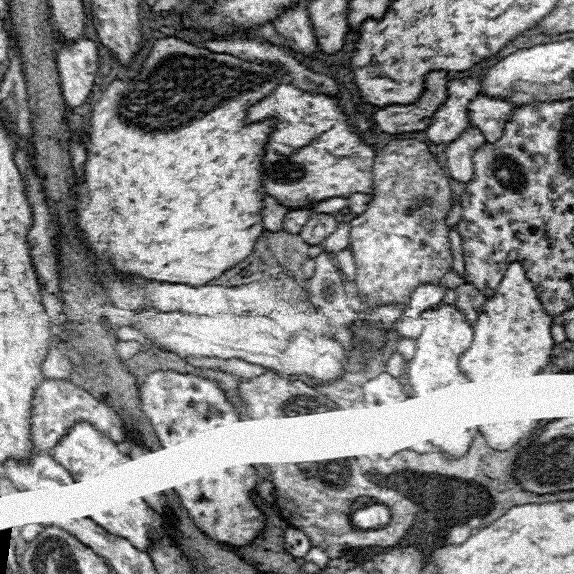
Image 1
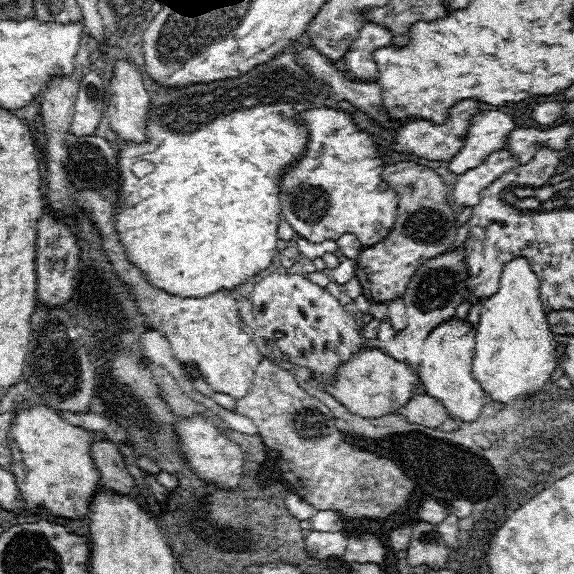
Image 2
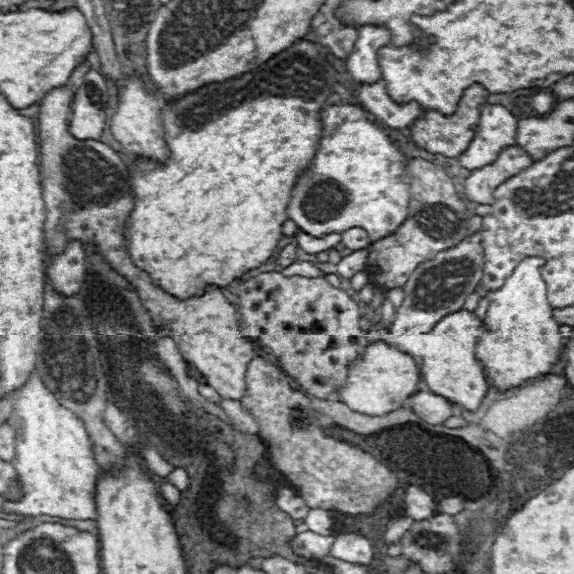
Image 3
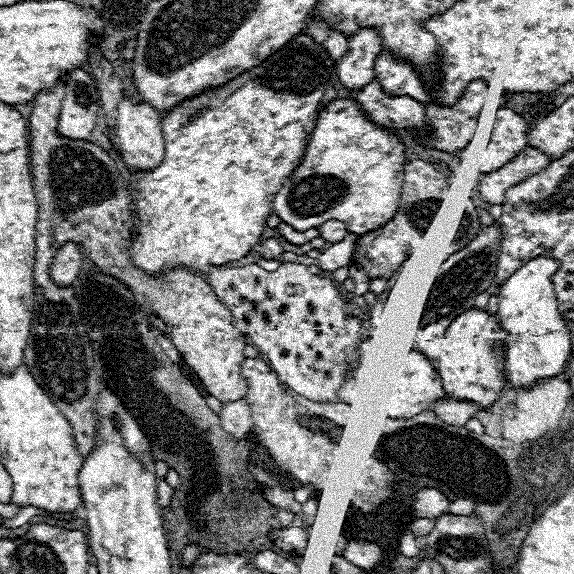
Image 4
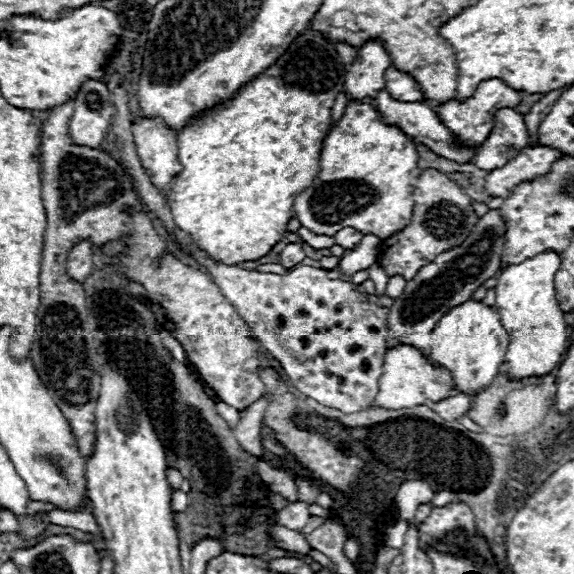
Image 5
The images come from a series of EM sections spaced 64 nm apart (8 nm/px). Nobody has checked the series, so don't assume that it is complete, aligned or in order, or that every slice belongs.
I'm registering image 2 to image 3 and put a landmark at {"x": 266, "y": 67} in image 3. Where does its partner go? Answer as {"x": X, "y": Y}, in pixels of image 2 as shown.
{"x": 256, "y": 74}

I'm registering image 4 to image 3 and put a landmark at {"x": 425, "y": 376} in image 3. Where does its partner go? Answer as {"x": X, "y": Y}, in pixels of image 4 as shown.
{"x": 438, "y": 381}

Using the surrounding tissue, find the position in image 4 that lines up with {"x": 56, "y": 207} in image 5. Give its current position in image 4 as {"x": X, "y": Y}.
{"x": 47, "y": 204}

